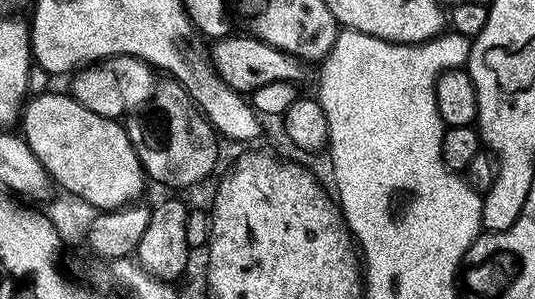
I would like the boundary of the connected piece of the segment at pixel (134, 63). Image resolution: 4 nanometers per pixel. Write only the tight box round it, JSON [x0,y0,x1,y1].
[70,56,158,120]

